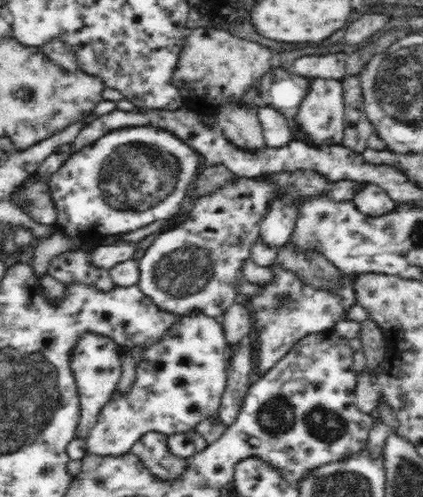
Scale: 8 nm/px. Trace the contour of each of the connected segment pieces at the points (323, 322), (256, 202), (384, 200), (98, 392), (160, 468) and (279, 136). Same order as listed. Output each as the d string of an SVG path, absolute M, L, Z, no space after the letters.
M274 262L271 283L261 285L261 291L251 296L254 320L253 331L258 334L258 376L274 367L302 337L312 332L332 331L336 322L346 320L346 312L356 304L354 296L354 275L344 275L343 283L337 289L320 289L304 283L294 271L286 270Z
M238 176L210 196L194 196L185 210L188 214L186 220L182 220L182 224L178 224L174 230L170 228L168 232L162 232L144 252L144 256L136 260L140 271L137 285L141 292L150 297L160 310L179 316L200 312L221 321L224 312L235 303L238 294L235 284L245 280L241 264L249 258L253 242L260 237L260 224L274 195L277 195L277 186L273 180Z
M370 183L361 185L354 196L354 204L360 213L370 217L385 216L395 210L395 202L388 193L381 186Z
M89 333L82 335L76 348L72 350L72 368L81 408L81 418L75 438L87 438L92 427L96 424L101 410L110 400L112 393L117 390L117 384L122 376L120 348L111 338Z
M147 432L130 450L161 481L175 481L187 468L189 460L172 454L167 447L169 435Z
M259 107L257 118L263 128L263 136L267 147L282 147L291 142L291 130L286 118L271 107Z

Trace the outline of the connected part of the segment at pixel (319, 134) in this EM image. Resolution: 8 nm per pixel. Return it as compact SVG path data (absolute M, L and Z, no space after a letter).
M308 79L310 92L304 97L295 116L295 132L308 145L342 145L345 123L344 92L341 81L331 79Z

